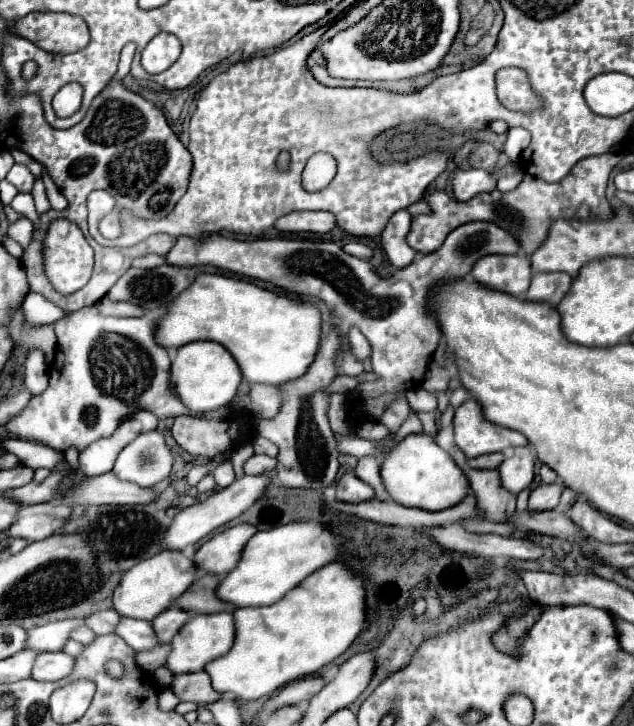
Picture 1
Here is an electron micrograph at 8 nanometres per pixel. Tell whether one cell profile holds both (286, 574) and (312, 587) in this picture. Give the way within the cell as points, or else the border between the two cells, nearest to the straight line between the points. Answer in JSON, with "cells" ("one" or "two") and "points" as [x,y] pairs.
{"cells":"two","points":[[285,596],[293,588],[298,588],[299,584],[303,583],[303,580],[306,580],[311,574],[313,574],[313,572],[319,571],[319,569]]}

